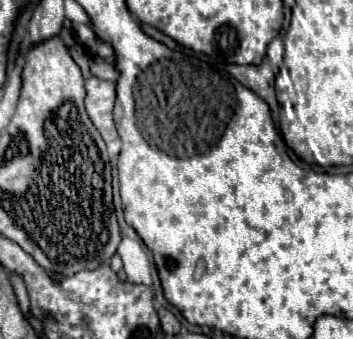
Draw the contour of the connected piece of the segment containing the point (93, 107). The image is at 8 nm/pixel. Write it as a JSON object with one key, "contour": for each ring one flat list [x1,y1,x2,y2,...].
{"contour":[[91,76,89,80,85,80,85,90,87,90,85,110,91,118,91,122,95,124,95,128,99,130,99,134,103,136,105,142,117,140,119,134,117,134,117,128,113,122,115,82]]}

